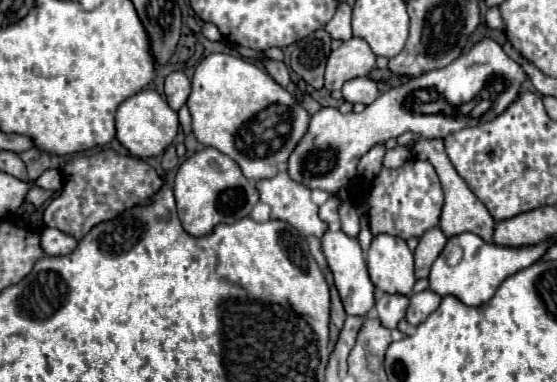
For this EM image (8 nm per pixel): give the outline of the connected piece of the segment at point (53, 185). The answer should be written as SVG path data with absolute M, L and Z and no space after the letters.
M46 170L37 181L35 181L35 185L53 191L60 190L63 186L63 175L60 170Z

